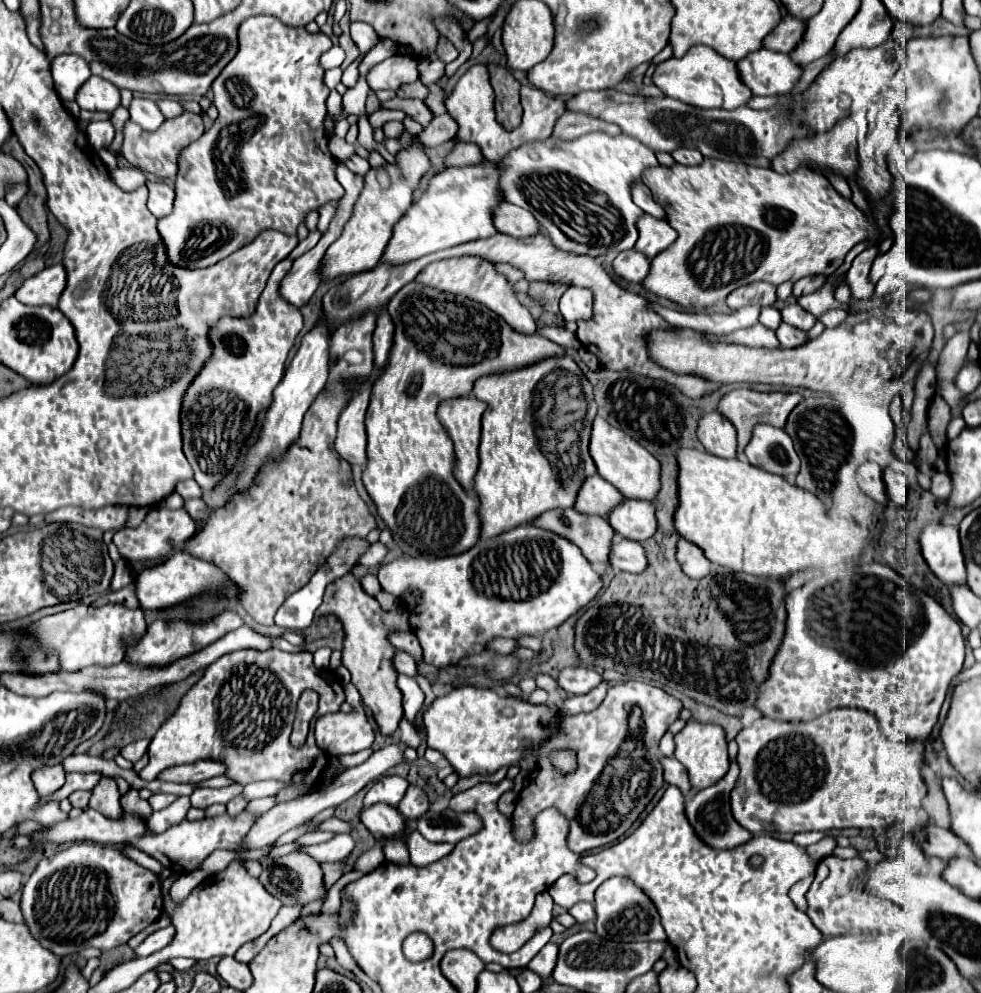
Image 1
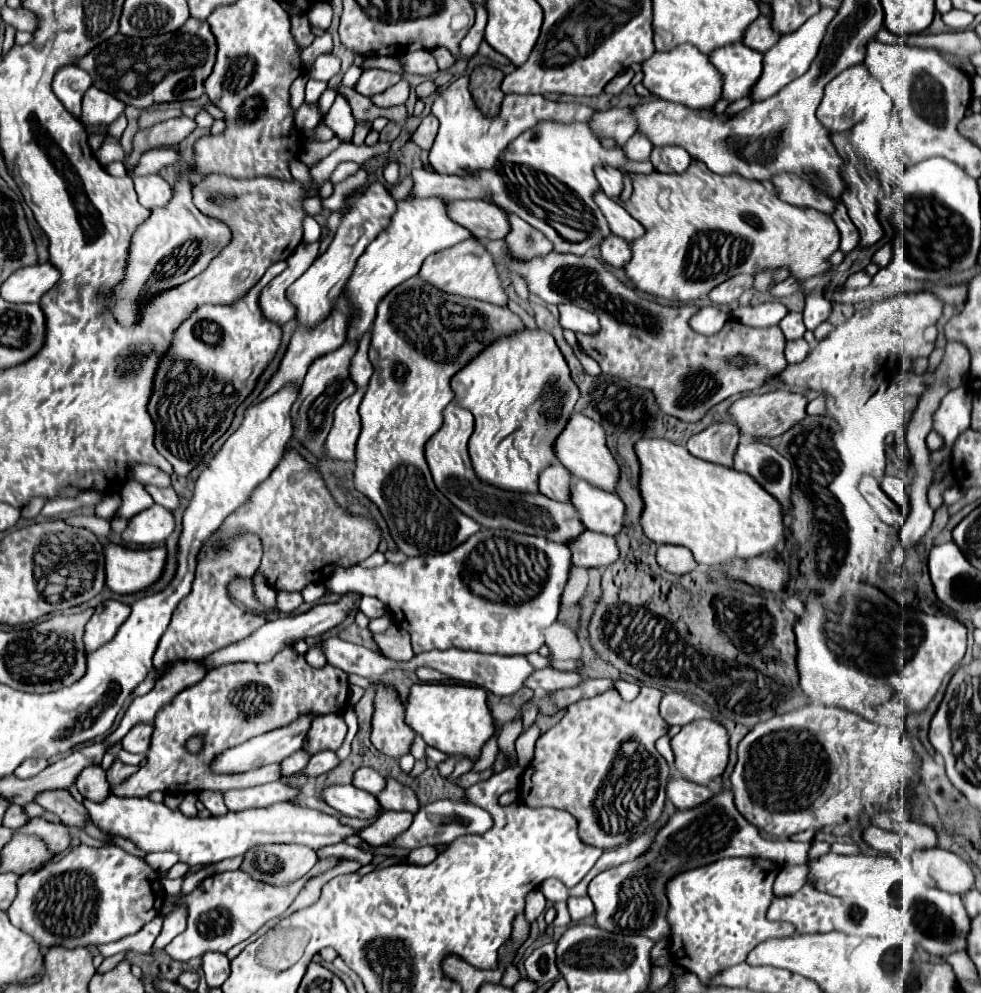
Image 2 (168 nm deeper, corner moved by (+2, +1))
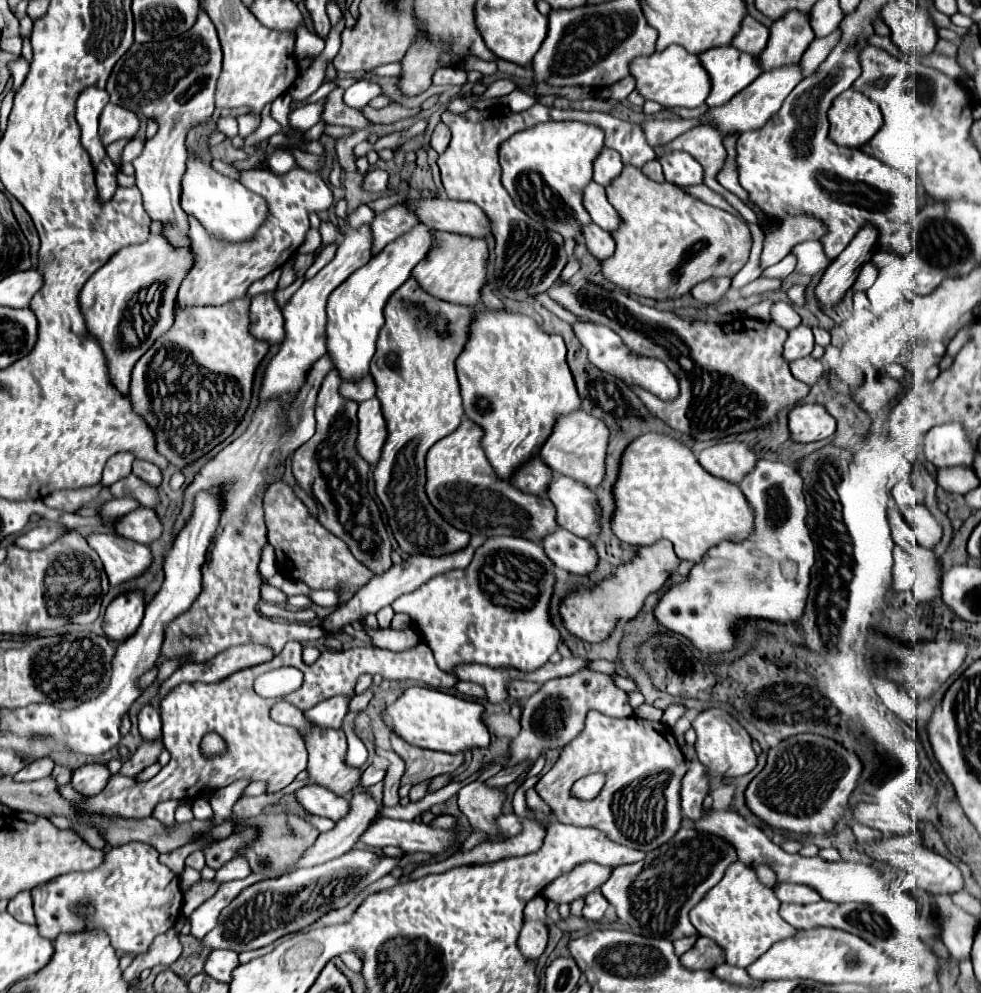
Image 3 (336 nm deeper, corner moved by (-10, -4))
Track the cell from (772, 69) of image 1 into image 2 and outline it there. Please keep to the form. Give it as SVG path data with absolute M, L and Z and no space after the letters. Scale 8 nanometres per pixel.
M728 44L708 54L712 66L722 76L722 100L744 98L762 74L762 54L744 44Z

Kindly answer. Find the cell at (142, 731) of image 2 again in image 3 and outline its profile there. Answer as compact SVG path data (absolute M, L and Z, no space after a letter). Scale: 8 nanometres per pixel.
M146 705L138 715L138 727L140 727L142 739L146 739L146 741L162 739L162 721L160 721L158 709Z

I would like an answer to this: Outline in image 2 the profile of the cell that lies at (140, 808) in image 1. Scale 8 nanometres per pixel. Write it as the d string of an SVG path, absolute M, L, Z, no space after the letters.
M114 758L112 766L106 770L106 778L108 778L110 784L118 784L118 780L124 780L126 776L134 774L136 770L138 770L138 766L128 766L128 764L120 762L118 758Z

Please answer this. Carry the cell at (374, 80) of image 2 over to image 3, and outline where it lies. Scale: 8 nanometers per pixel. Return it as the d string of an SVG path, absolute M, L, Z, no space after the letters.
M358 81L346 89L344 101L350 107L366 107L374 97L382 95L382 87L374 81Z

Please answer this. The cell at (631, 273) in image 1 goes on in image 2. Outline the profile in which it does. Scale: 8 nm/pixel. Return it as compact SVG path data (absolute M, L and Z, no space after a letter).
M608 236L600 242L600 256L608 264L622 268L622 264L626 264L626 260L630 258L630 244L618 236Z

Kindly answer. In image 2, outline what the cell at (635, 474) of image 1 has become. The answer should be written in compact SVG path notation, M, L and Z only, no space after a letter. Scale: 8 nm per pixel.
M574 412L570 416L566 428L562 430L562 434L558 434L558 440L554 440L554 456L574 478L582 478L600 490L612 492L618 482L620 470L616 460L610 456L610 450L606 448L606 436L602 432L602 426L584 414Z

